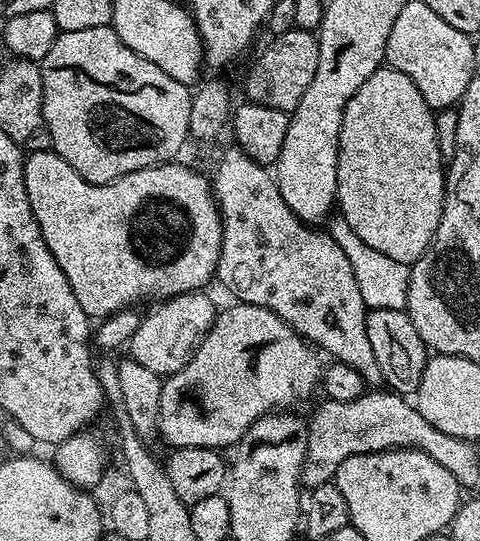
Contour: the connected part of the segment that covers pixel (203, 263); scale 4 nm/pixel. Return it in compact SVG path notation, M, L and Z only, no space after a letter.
M53 151L46 153L34 153L25 158L24 187L28 195L28 203L36 215L36 223L44 235L44 243L48 243L48 251L60 263L60 271L68 279L68 287L72 287L72 295L84 307L87 317L91 319L105 319L122 309L137 306L137 301L146 301L149 297L157 299L169 299L181 293L192 293L205 290L209 281L215 280L218 271L218 260L220 259L220 247L222 246L222 213L218 210L218 203L214 200L214 191L211 182L202 173L189 169L186 165L179 163L167 163L165 165L153 165L140 171L132 171L120 179L116 179L107 185L88 183L76 170L73 169L60 155Z

